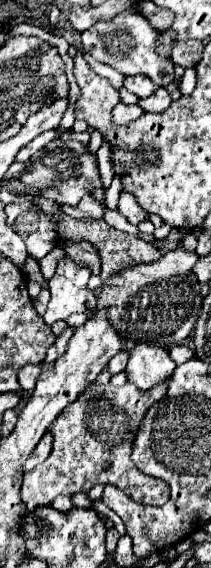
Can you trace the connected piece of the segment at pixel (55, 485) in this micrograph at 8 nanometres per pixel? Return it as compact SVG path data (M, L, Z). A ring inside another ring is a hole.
M169 380L147 392L135 388L133 384L119 388L97 388L91 384L91 388L87 388L87 392L83 392L83 396L79 396L79 400L75 400L67 412L63 412L63 416L55 418L55 424L51 424L49 432L53 434L53 450L49 458L23 476L21 500L25 502L27 510L39 504L51 504L59 494L71 496L79 490L87 492L97 482L115 484L139 504L163 506L169 500L169 484L161 478L139 472L129 452L121 452L121 448L131 448L135 428L139 428L147 408L151 408L153 402L167 394L167 388Z

